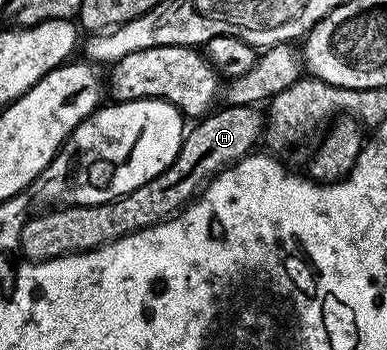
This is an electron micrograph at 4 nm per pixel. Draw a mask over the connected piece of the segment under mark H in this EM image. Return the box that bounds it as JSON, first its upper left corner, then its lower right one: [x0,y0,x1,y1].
[20,105,264,261]

